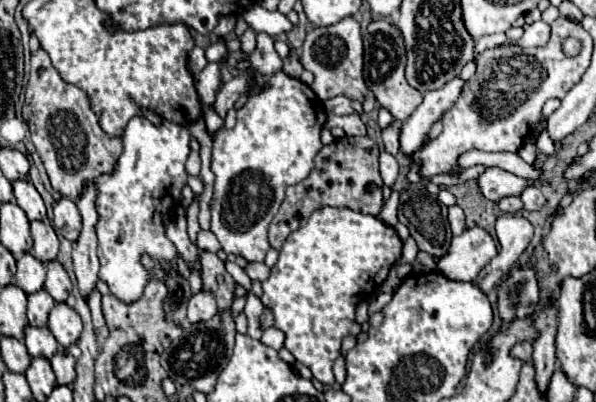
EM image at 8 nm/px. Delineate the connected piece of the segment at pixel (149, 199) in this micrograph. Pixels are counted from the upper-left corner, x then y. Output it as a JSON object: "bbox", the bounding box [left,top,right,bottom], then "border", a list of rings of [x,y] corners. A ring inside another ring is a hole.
{"bbox":[96,116,190,302],"border":[[[132,116],[124,128],[124,154],[120,156],[116,170],[110,176],[98,176],[96,184],[98,184],[98,258],[100,258],[100,278],[108,284],[110,292],[114,296],[118,296],[124,302],[134,302],[140,294],[142,288],[146,286],[146,280],[150,278],[150,274],[146,272],[146,268],[142,268],[138,264],[138,256],[142,252],[150,254],[156,260],[156,274],[160,280],[164,280],[164,272],[160,270],[160,260],[170,260],[176,266],[176,248],[174,244],[170,244],[170,240],[164,236],[164,224],[162,224],[162,216],[166,212],[172,212],[178,206],[178,198],[180,198],[180,190],[188,180],[188,174],[184,170],[184,162],[190,154],[190,132],[186,124],[176,124],[170,120],[162,118],[162,124],[156,126],[150,120],[146,120],[144,116]]]}

